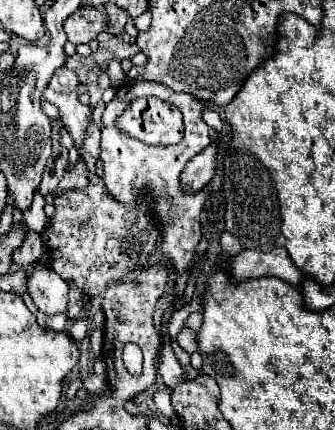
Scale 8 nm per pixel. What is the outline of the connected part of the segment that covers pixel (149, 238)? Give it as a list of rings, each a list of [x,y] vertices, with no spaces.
[[[89,126],[87,138],[85,138],[85,146],[83,146],[83,154],[81,158],[89,164],[91,170],[91,184],[87,190],[63,190],[61,194],[55,196],[55,216],[49,218],[45,230],[41,232],[45,246],[49,246],[49,256],[51,256],[51,268],[65,278],[67,282],[75,282],[87,296],[95,296],[95,294],[103,294],[111,284],[123,280],[123,276],[127,276],[133,270],[139,270],[143,264],[147,264],[151,252],[155,250],[155,244],[159,240],[159,228],[153,222],[153,216],[149,214],[149,210],[145,210],[143,200],[139,202],[141,206],[127,210],[121,202],[113,200],[109,196],[109,192],[105,190],[105,182],[95,176],[95,162],[99,158],[99,128],[97,126]]]

